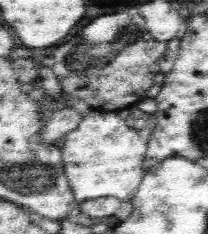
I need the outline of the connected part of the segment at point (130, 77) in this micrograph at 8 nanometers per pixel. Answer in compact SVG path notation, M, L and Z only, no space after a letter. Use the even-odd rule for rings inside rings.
M145 32L145 34L141 34L141 38L135 44L125 46L111 60L111 64L107 64L105 68L101 68L101 70L87 70L85 74L75 74L75 72L69 72L65 68L63 46L59 46L53 52L53 58L55 58L53 73L55 73L59 85L61 85L61 91L65 93L65 97L83 101L83 104L86 104L92 110L113 113L113 110L119 111L135 107L145 98L149 86L154 84L154 74L149 70L149 66L158 64L165 52L167 52L167 43L161 43L155 40L149 32Z

